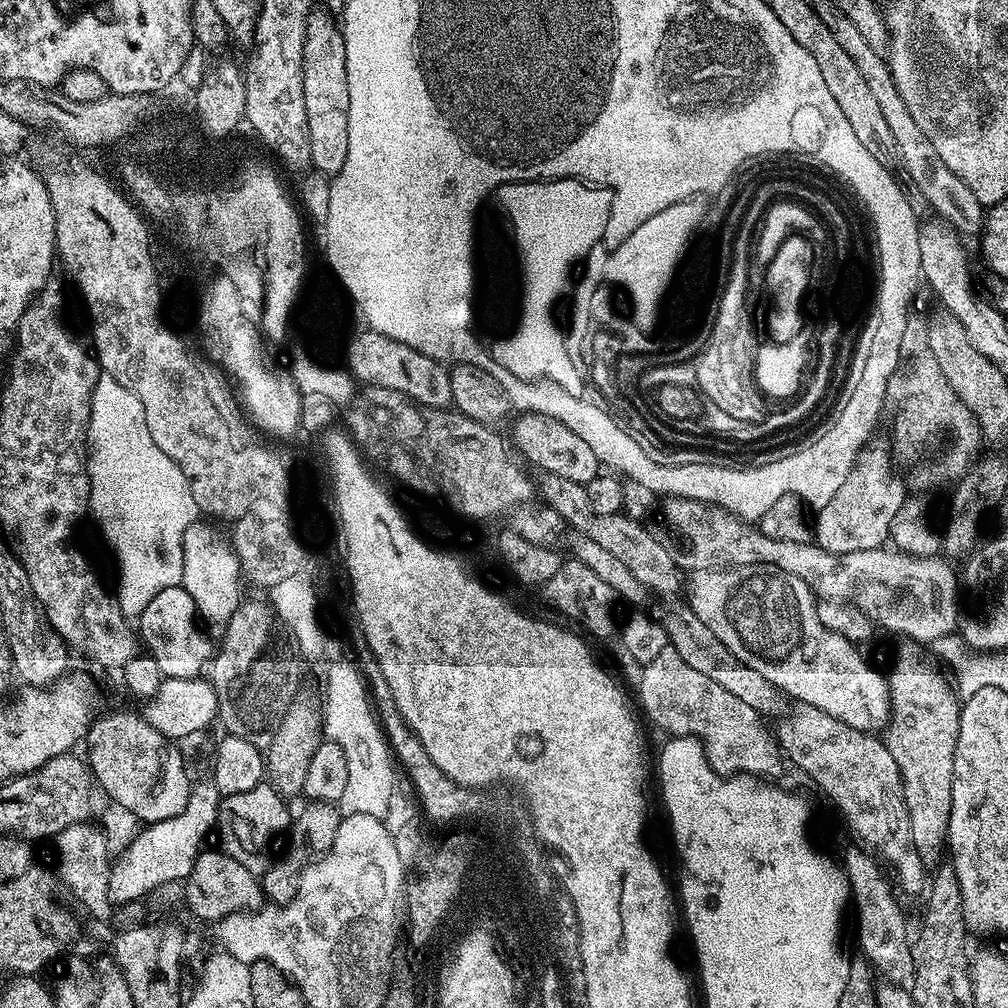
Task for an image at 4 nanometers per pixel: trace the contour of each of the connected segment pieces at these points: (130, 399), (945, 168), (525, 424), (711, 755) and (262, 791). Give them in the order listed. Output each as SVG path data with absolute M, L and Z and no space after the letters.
M101 375L92 391L87 439L91 448L86 460L90 516L96 519L116 559L116 576L120 585L115 586L114 593L120 601L122 614L127 618L139 618L142 610L150 606L150 598L154 598L154 594L180 586L183 582L183 532L198 520L196 499L188 475L169 456L162 454L154 438L150 438L140 399L112 376Z
M836 14L831 17L830 23L834 38L854 58L858 70L862 70L862 78L866 78L870 90L874 93L874 98L878 98L878 106L885 115L886 122L889 123L890 130L894 135L894 146L898 150L900 160L911 180L920 192L921 196L941 215L939 216L945 223L951 224L961 235L977 235L982 229L986 219L986 208L978 202L978 198L968 185L966 185L952 170L950 166L940 157L938 150L934 147L934 142L930 141L925 131L918 126L918 122L910 115L909 107L902 101L902 96L898 94L898 86L894 86L892 71L888 69L888 61L877 49L862 38L858 26L850 18Z
M526 412L517 415L516 418L511 439L514 441L515 451L520 453L529 465L537 464L543 473L558 474L559 477L570 478L572 482L585 486L596 476L601 475L602 463L595 451L578 434L574 434L569 426L541 413Z
M670 646L662 650L660 654L649 664L643 665L640 671L640 704L644 712L672 738L681 736L695 736L704 746L704 753L708 764L721 776L759 776L761 778L776 778L780 772L780 760L782 753L779 743L771 727L767 728L765 717L755 712L742 698L734 698L730 690L722 690L718 682L706 678L706 674L693 670L686 666L686 661L678 655Z
M261 782L253 789L224 796L220 801L220 812L216 816L216 828L220 832L219 847L234 862L242 862L257 878L263 877L268 869L272 839L279 832L287 833L290 828L290 812L285 797L271 783Z

